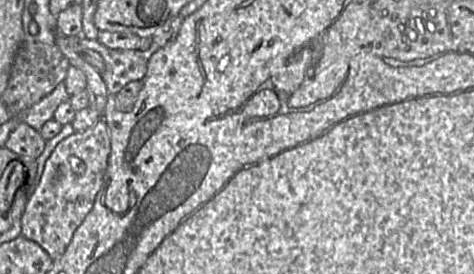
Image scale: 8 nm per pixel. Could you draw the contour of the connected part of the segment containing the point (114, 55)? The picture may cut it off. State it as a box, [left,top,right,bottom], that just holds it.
[81,35,153,95]

